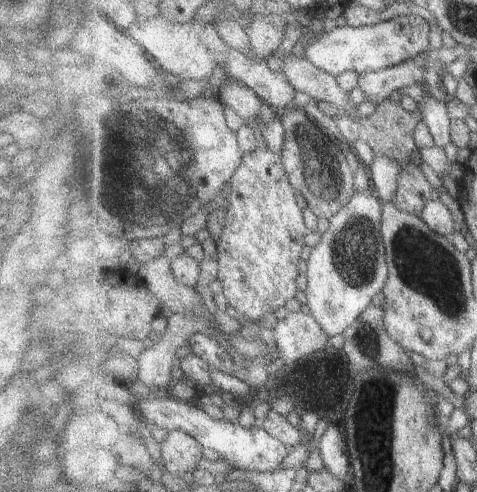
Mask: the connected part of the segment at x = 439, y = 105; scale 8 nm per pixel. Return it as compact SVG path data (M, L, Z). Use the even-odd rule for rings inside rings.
M429 89L431 91L430 96L420 106L424 110L424 121L435 138L435 146L445 150L446 146L454 144L454 140L452 140L452 119L450 119L450 112L448 112L448 99L444 102L442 98L438 98L433 93L434 89Z

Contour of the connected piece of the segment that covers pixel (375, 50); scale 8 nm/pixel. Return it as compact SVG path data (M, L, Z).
M400 15L397 18L374 25L352 27L345 25L332 32L324 32L306 43L305 57L314 62L318 68L339 77L343 72L356 71L360 74L379 71L406 60L412 60L430 47L430 24L420 15Z

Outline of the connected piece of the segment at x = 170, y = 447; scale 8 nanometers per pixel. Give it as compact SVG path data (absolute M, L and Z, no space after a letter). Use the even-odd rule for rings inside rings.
M172 430L168 438L161 444L167 470L176 476L184 476L187 472L194 473L198 462L205 458L205 448L200 441L184 430Z

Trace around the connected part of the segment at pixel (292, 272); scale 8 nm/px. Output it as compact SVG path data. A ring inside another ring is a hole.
M269 147L250 151L230 184L232 190L228 192L224 203L226 218L220 239L216 242L220 261L219 280L228 304L246 318L260 321L264 316L284 308L286 302L294 300L300 291L296 283L300 274L298 262L302 259L302 250L306 248L310 230L304 222L304 208L298 204L295 185L284 168L280 153Z

